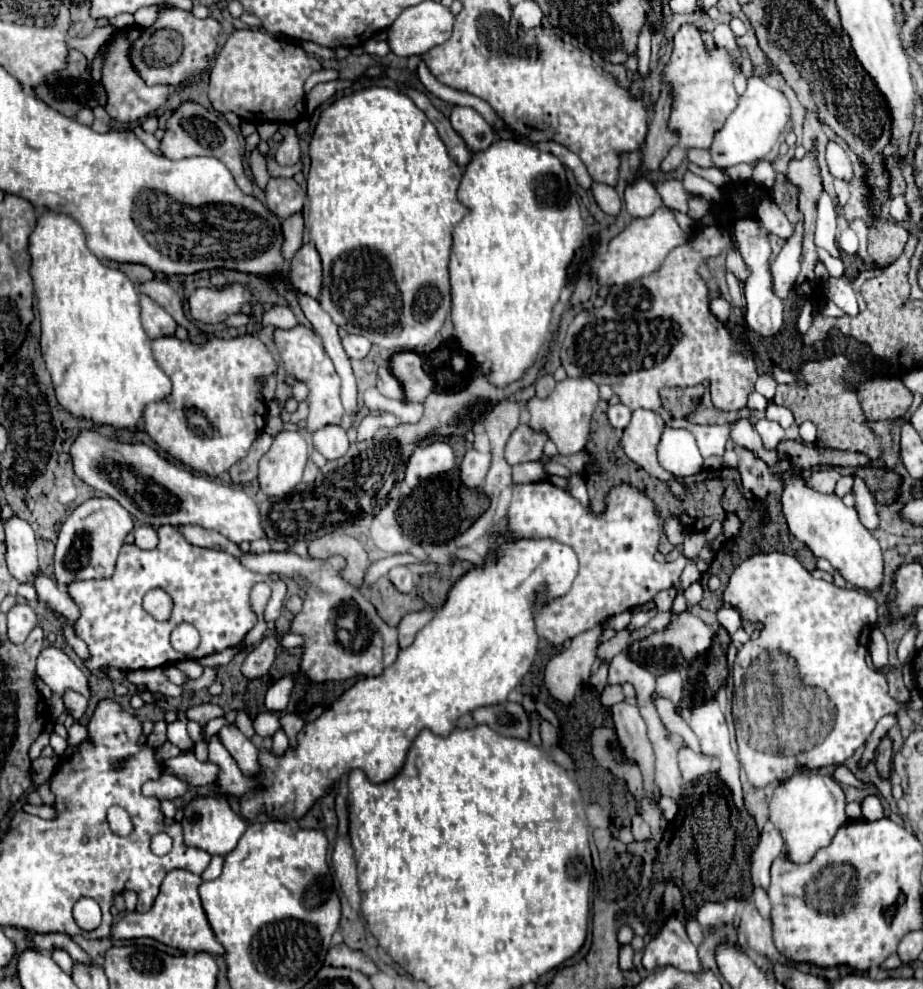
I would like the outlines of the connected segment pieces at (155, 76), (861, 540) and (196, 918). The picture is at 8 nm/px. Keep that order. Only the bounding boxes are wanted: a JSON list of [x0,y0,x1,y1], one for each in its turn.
[[132,9,220,85],[732,419,884,593],[112,869,224,955]]

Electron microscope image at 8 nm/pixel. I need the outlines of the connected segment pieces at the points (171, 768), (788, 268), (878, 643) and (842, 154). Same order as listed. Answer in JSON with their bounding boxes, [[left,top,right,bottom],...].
[[162,751,218,785],[770,225,802,299],[870,627,888,669],[826,141,852,181]]

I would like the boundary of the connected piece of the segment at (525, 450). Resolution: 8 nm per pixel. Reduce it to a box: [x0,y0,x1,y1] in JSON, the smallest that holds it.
[506,423,548,465]

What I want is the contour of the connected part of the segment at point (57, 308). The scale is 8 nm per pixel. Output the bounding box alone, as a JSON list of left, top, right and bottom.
[30,209,172,431]

